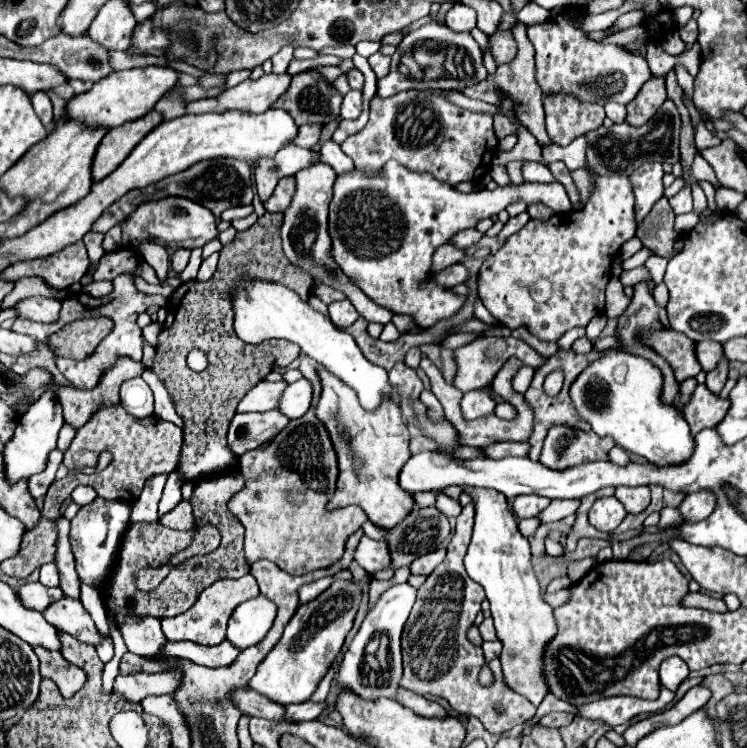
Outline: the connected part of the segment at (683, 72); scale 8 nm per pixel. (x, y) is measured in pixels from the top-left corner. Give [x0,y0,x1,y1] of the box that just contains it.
[675,64,693,100]

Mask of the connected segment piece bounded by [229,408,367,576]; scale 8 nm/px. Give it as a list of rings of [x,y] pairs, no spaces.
[[[313,408],[305,412],[305,416],[291,420],[273,440],[261,444],[255,450],[245,452],[239,458],[239,468],[243,470],[245,488],[233,496],[233,500],[229,502],[229,510],[241,520],[245,528],[244,552],[249,562],[265,558],[275,562],[281,570],[289,574],[303,576],[317,568],[331,566],[335,560],[339,560],[345,550],[345,540],[367,520],[365,512],[355,506],[339,508],[335,512],[329,512],[325,508],[327,500],[335,492],[337,456],[327,430],[315,418]]]

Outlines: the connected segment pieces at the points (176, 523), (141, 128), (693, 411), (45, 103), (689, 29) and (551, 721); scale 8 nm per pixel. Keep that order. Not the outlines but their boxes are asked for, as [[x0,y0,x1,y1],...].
[[161,502,193,530],[93,110,163,182],[685,384,729,434],[31,92,53,130],[679,18,697,42],[537,712,573,728]]

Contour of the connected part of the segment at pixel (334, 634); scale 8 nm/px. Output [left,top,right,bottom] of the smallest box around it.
[249,580,363,704]

